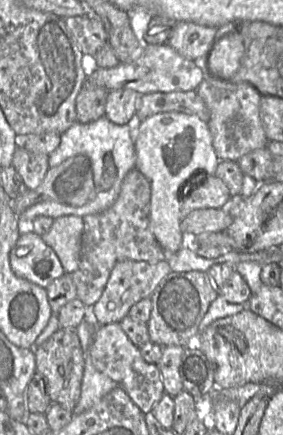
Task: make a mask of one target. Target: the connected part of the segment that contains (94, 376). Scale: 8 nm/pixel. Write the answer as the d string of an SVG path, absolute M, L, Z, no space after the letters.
M89 352L85 353L84 372L81 384L81 394L78 403L72 410L74 414L80 414L93 405L119 384L98 371L92 363Z

